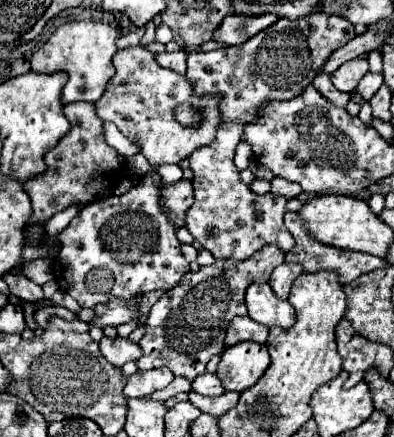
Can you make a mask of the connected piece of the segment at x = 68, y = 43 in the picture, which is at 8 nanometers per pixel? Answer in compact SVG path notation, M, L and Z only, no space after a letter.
M72 20L62 24L46 44L42 44L36 54L32 54L30 64L34 72L40 74L52 74L52 72L68 72L68 84L62 90L62 102L96 102L108 80L114 76L114 66L112 66L112 56L118 50L116 48L116 38L118 38L118 24L112 22L84 22L84 20Z

